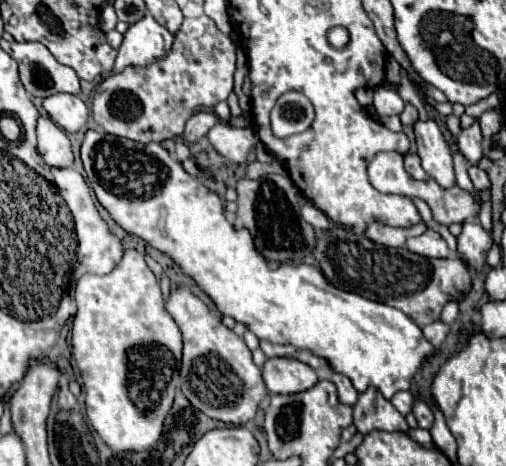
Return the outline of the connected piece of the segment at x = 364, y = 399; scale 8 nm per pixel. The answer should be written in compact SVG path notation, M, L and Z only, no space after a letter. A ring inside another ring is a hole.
M368 387L364 393L360 393L354 405L354 425L364 435L374 429L404 433L410 429L404 415L400 415L376 387Z

